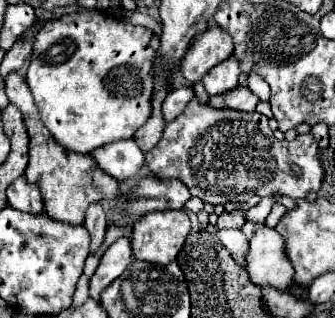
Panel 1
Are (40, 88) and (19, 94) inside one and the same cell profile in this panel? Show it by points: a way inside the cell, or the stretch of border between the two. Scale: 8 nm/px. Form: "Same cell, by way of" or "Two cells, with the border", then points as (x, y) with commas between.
Two cells, with the border (25, 78), (40, 118), (43, 120), (48, 132), (53, 136), (53, 139), (70, 152), (84, 155)

